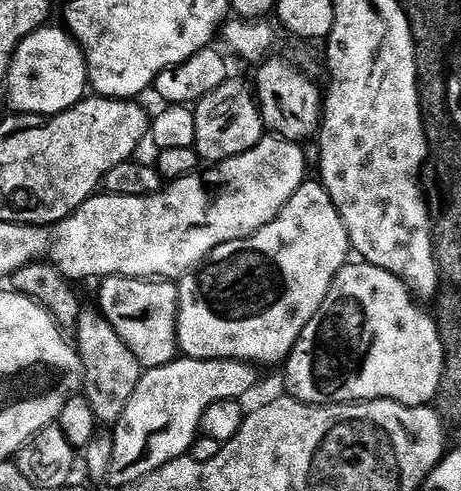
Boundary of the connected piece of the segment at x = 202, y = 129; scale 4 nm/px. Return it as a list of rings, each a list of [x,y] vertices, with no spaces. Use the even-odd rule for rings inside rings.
[[[240,79],[223,80],[201,97],[194,107],[194,148],[206,163],[219,163],[252,150],[265,136],[266,126],[253,90]]]

